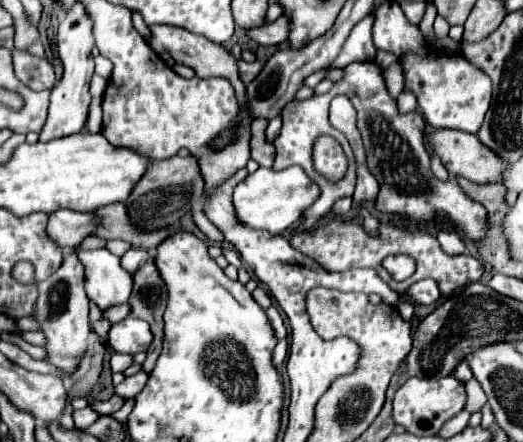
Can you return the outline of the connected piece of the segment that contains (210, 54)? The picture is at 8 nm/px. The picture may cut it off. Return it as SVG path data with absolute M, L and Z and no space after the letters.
M157 25L157 27L149 27L151 31L151 39L149 39L149 45L153 47L153 51L161 53L161 51L169 51L171 57L177 61L177 63L183 63L187 67L193 67L197 77L225 77L233 83L235 91L237 91L237 99L239 99L239 105L243 107L245 103L245 87L241 83L241 79L237 77L237 61L235 57L221 45L217 43L211 43L209 39L201 37L201 35L195 35L195 33L189 33L181 27L171 27L171 25Z

